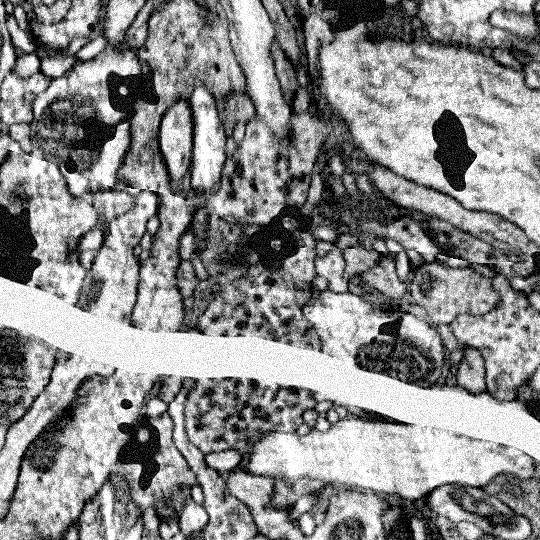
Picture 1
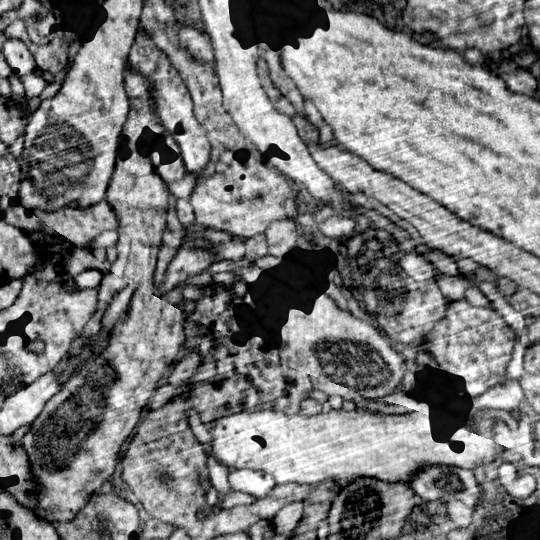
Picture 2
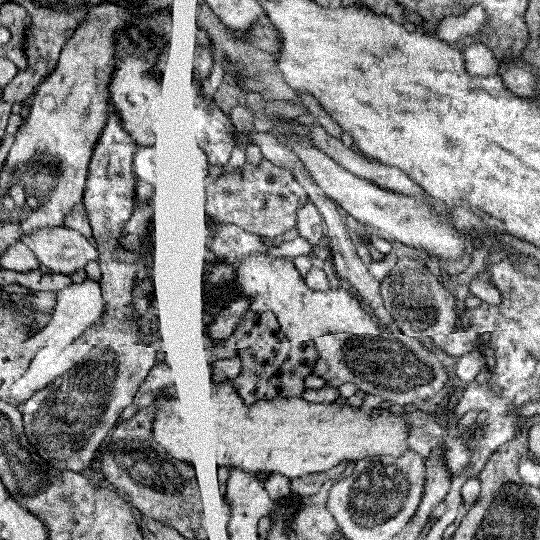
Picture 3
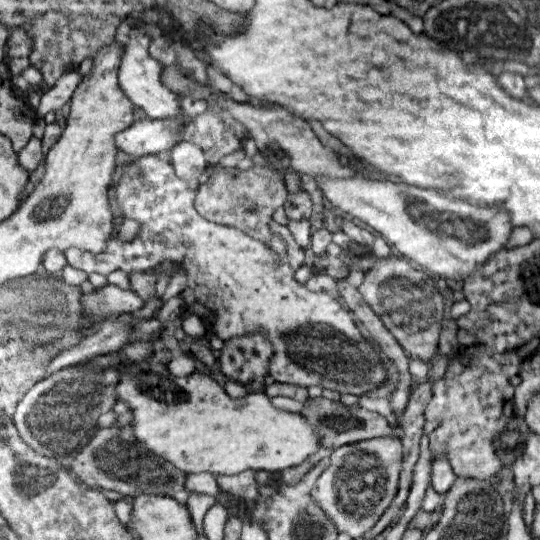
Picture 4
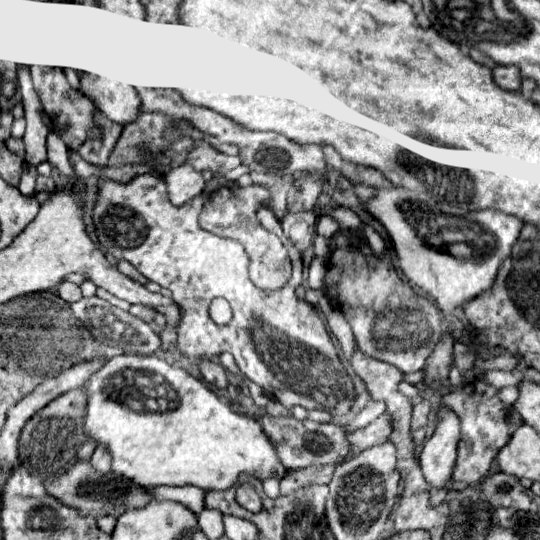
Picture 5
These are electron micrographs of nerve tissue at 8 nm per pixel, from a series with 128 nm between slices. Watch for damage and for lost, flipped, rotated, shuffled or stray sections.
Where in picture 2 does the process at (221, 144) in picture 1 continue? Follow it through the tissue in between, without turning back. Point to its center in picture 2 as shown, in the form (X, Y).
(172, 101)

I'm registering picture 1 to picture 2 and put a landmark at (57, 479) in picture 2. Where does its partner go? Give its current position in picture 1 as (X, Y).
(54, 478)

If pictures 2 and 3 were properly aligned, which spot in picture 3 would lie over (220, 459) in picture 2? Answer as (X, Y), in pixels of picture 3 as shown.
(228, 451)

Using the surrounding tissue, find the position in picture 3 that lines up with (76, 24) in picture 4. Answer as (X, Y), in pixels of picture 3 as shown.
(43, 25)

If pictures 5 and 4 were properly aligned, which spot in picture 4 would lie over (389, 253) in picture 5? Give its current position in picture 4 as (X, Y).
(391, 243)

